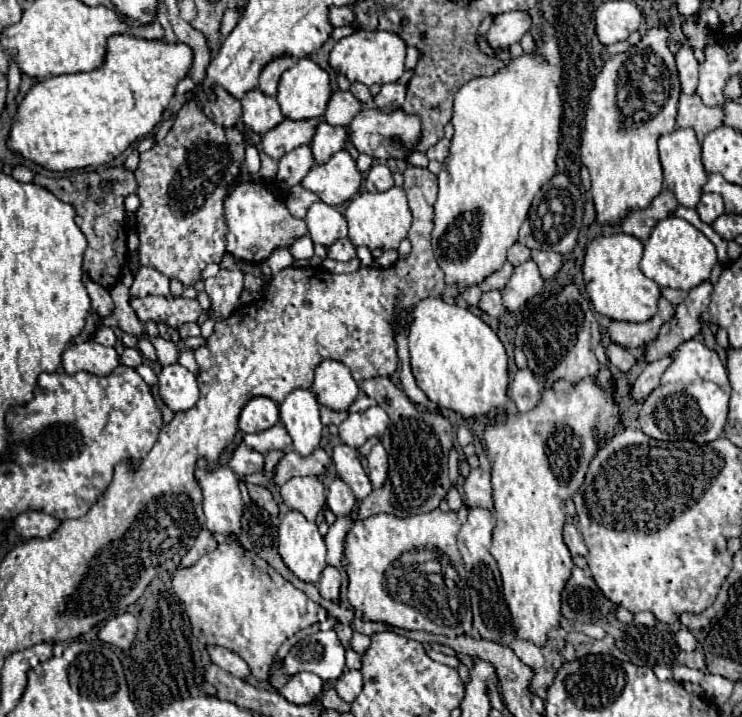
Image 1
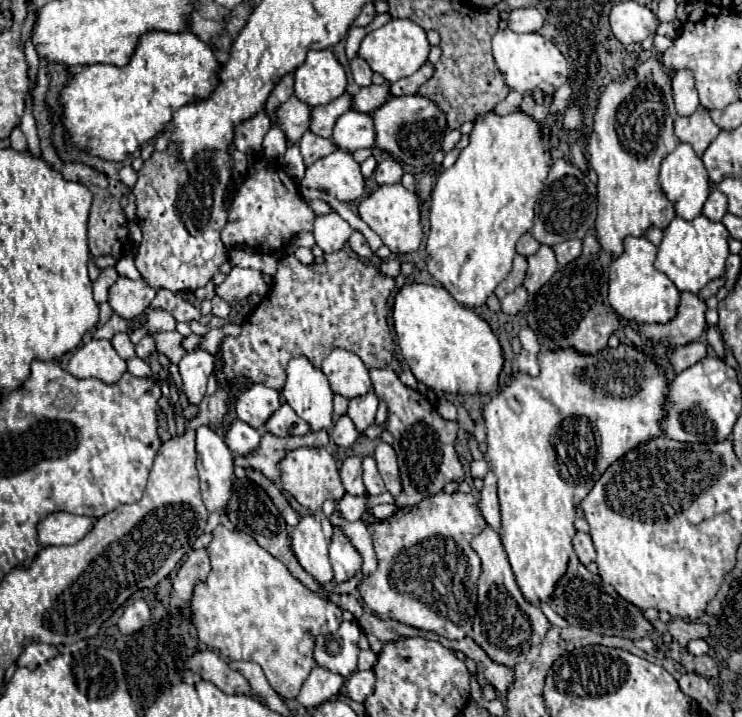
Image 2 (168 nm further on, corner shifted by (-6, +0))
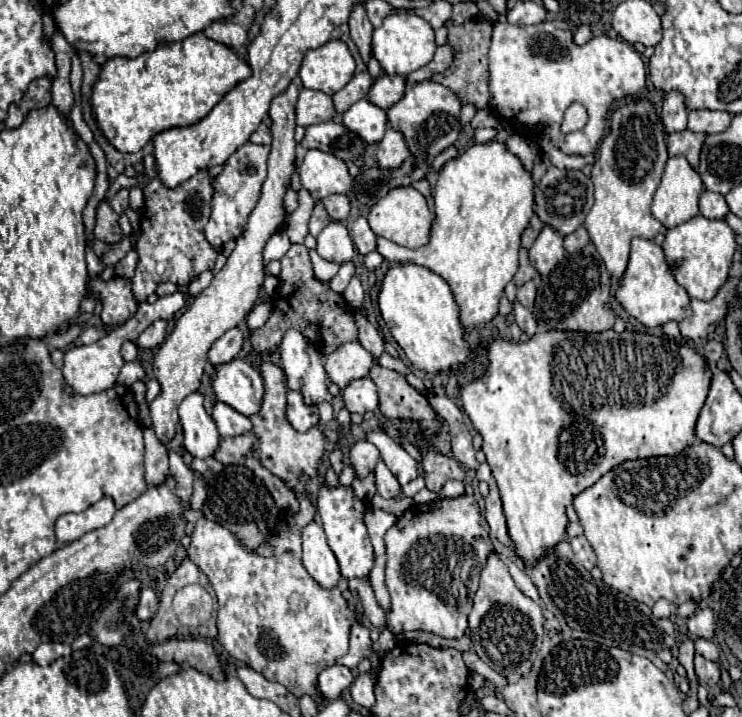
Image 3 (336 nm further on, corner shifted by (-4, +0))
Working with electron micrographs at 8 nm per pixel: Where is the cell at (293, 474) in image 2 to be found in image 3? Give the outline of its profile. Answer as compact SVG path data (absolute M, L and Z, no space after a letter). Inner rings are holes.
M270 362L262 364L260 374L264 378L266 394L264 394L260 412L254 414L254 418L250 418L252 432L260 438L258 446L256 446L256 456L260 458L262 466L266 466L274 476L278 476L284 482L292 480L292 474L314 478L318 474L318 468L324 458L324 434L318 428L310 428L308 432L300 434L290 426L290 422L286 420L286 414L284 414L288 388L286 388L284 372L276 364L270 364Z

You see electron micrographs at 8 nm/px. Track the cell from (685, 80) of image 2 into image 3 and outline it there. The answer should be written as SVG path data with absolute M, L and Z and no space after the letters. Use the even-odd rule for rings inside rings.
M672 90L666 94L664 106L662 106L662 122L666 126L666 132L680 132L686 128L688 108L682 92Z

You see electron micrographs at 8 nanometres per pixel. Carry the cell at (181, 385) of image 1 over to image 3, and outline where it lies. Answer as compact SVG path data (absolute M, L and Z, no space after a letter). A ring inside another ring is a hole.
M232 328L228 330L222 338L218 338L214 342L214 346L208 350L206 358L210 366L218 366L218 364L226 364L230 360L234 360L234 356L238 354L238 350L244 344L244 334L240 332L240 328Z

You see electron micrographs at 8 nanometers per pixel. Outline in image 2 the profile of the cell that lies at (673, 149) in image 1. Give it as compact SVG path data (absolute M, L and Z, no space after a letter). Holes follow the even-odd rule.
M678 144L676 150L672 154L668 154L660 166L660 190L664 192L664 196L674 204L676 216L684 218L684 220L694 220L696 216L702 214L702 206L710 194L710 180L708 180L708 172L702 164L702 160L694 154L690 144Z

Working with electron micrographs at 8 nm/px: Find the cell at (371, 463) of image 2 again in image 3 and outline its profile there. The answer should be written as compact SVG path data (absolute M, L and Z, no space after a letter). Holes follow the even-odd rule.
M380 460L374 468L374 478L376 478L376 492L382 498L394 498L400 492L400 484L394 478L394 474L386 468L386 464Z

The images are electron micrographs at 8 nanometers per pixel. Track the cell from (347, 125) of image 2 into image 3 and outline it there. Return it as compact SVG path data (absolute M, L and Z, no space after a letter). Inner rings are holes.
M358 100L354 106L350 106L350 110L342 114L342 124L358 134L368 146L380 142L388 128L386 112L368 100Z

